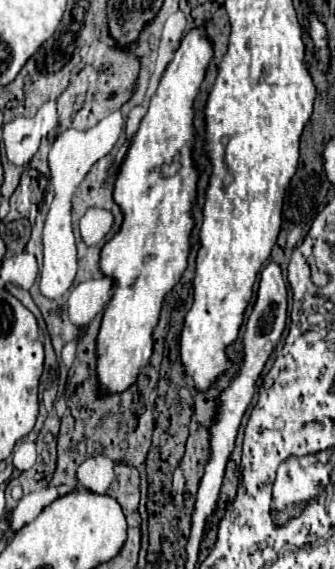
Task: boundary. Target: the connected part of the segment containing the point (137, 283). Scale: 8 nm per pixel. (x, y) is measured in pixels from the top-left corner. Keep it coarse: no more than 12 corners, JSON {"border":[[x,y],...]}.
{"border":[[183,37],[117,173],[123,223],[97,335],[99,397],[153,353],[187,267],[193,101],[213,49]]}

